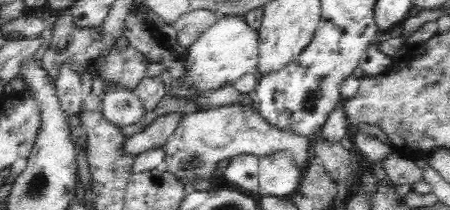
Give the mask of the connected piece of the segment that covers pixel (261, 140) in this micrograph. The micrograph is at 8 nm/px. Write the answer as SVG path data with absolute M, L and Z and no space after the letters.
M233 103L184 115L163 149L169 172L188 186L193 181L210 182L213 173L222 176L223 170L216 170L217 164L227 162L236 154L253 155L259 159L269 154L286 153L292 165L303 172L313 160L311 143L311 137L270 125L255 107Z

